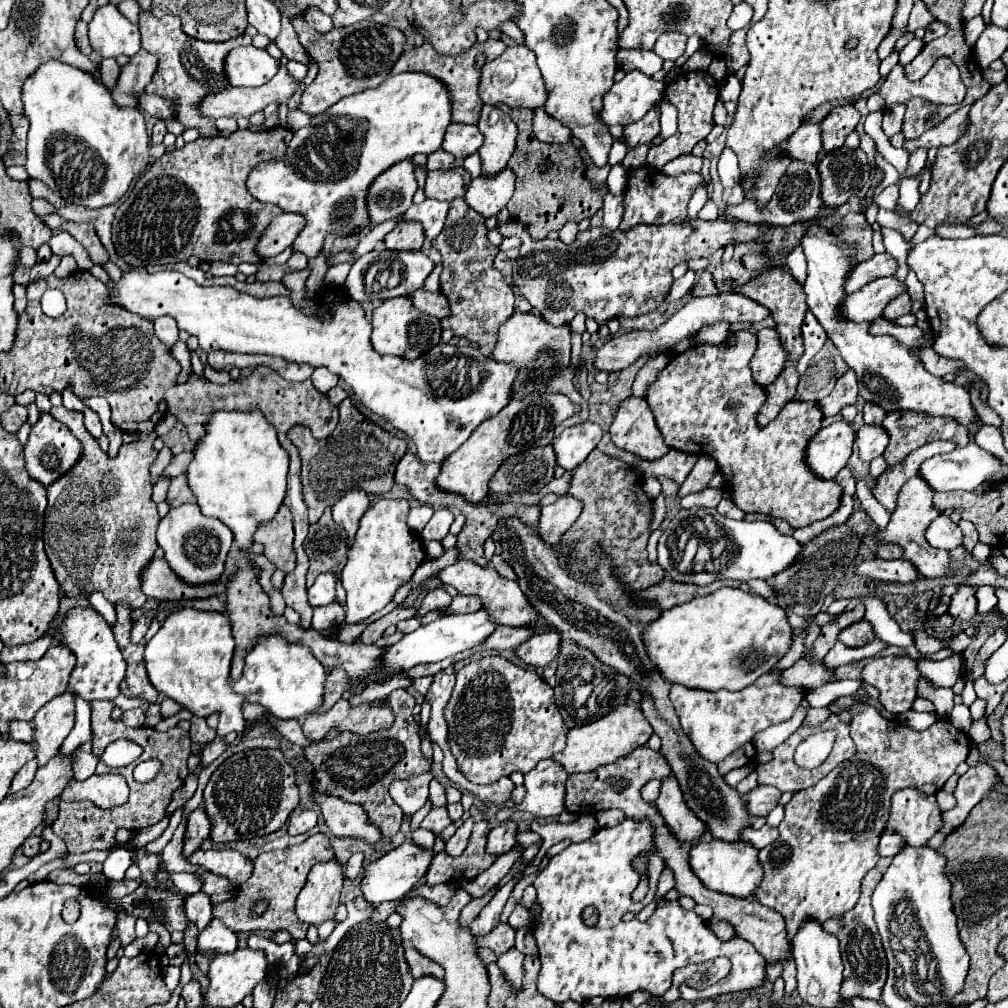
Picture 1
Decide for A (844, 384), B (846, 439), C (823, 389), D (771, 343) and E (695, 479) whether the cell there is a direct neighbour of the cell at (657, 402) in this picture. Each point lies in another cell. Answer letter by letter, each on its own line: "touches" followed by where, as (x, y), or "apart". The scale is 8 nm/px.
A: touches (820, 409)
B: touches (808, 463)
C: touches (805, 400)
D: touches (750, 363)
E: touches (711, 457)

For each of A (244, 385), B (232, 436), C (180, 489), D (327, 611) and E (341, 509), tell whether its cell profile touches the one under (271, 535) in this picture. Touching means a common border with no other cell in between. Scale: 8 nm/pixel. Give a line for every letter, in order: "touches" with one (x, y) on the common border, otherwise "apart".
A: touches (293, 537)
B: touches (266, 522)
C: apart
D: apart
E: apart

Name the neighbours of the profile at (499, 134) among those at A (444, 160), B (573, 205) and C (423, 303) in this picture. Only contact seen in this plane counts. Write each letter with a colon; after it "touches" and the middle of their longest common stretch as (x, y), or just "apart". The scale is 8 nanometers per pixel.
A: apart
B: touches (516, 126)
C: apart

